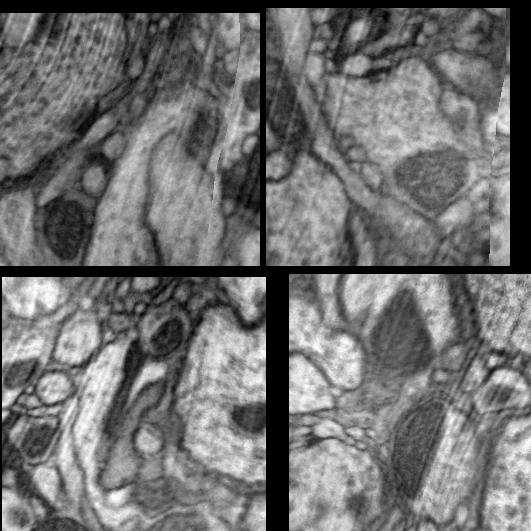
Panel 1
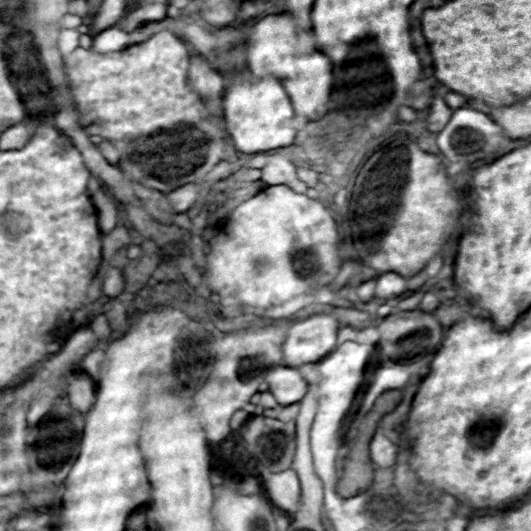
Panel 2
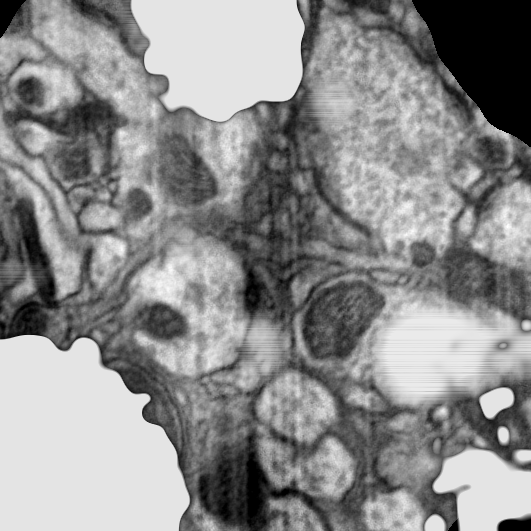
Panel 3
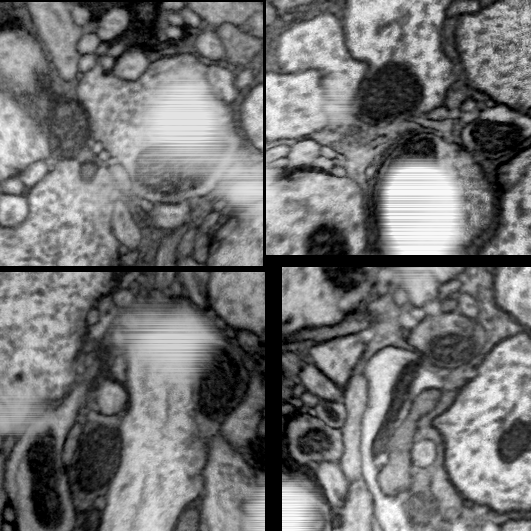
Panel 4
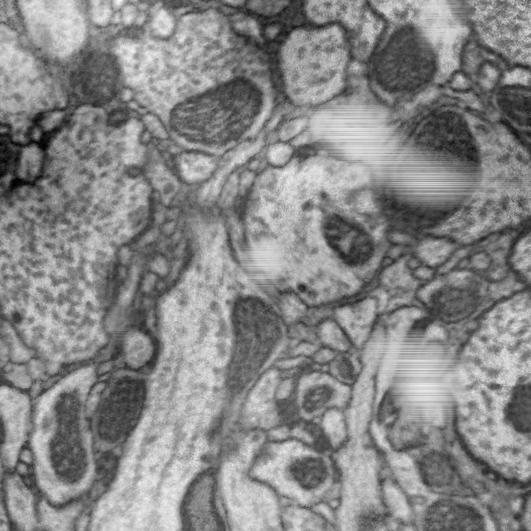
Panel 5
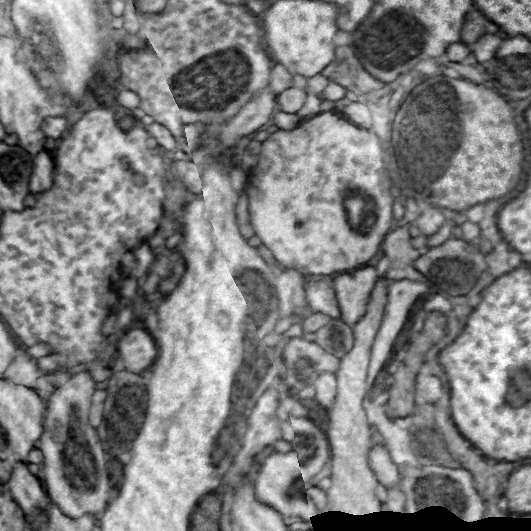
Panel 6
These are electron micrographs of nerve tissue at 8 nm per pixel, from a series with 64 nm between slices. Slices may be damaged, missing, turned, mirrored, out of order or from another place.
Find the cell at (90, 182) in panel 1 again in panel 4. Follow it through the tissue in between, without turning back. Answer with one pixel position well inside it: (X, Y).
(112, 398)

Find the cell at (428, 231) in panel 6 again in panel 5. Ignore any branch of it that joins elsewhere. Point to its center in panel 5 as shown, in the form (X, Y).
(435, 252)

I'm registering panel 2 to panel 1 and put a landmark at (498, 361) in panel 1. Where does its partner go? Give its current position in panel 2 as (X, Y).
(460, 101)

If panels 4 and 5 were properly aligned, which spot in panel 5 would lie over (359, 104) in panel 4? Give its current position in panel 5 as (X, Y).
(378, 67)

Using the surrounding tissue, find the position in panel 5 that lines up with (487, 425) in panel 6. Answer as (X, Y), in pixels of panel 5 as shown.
(496, 453)

